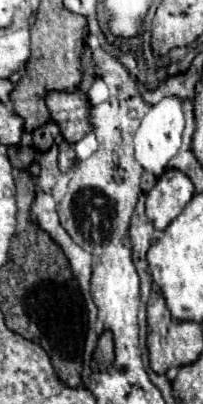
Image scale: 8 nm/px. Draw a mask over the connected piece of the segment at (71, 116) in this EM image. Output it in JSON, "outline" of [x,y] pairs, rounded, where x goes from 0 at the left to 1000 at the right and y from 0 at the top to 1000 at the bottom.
{"outline":[[[241,228],[222,238],[251,297],[291,312],[310,342],[340,356],[389,351],[448,327],[438,312],[438,252],[389,228]]]}

